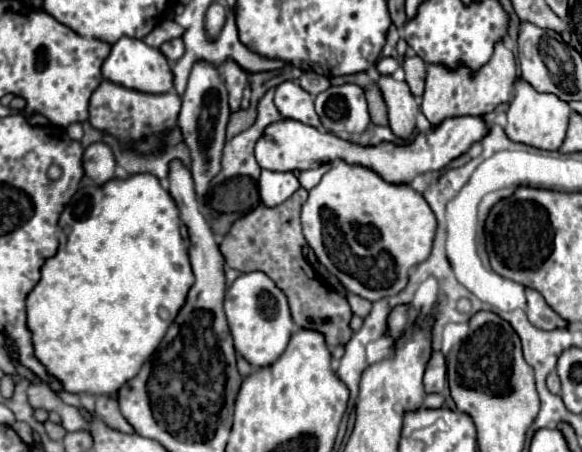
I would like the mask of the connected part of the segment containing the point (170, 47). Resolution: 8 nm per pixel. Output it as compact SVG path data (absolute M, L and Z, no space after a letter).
M175 38L175 40L169 40L169 42L165 42L161 48L159 48L165 56L167 56L167 60L171 62L171 64L175 64L181 56L183 56L183 50L185 50L185 46L183 46L183 40L181 38Z

